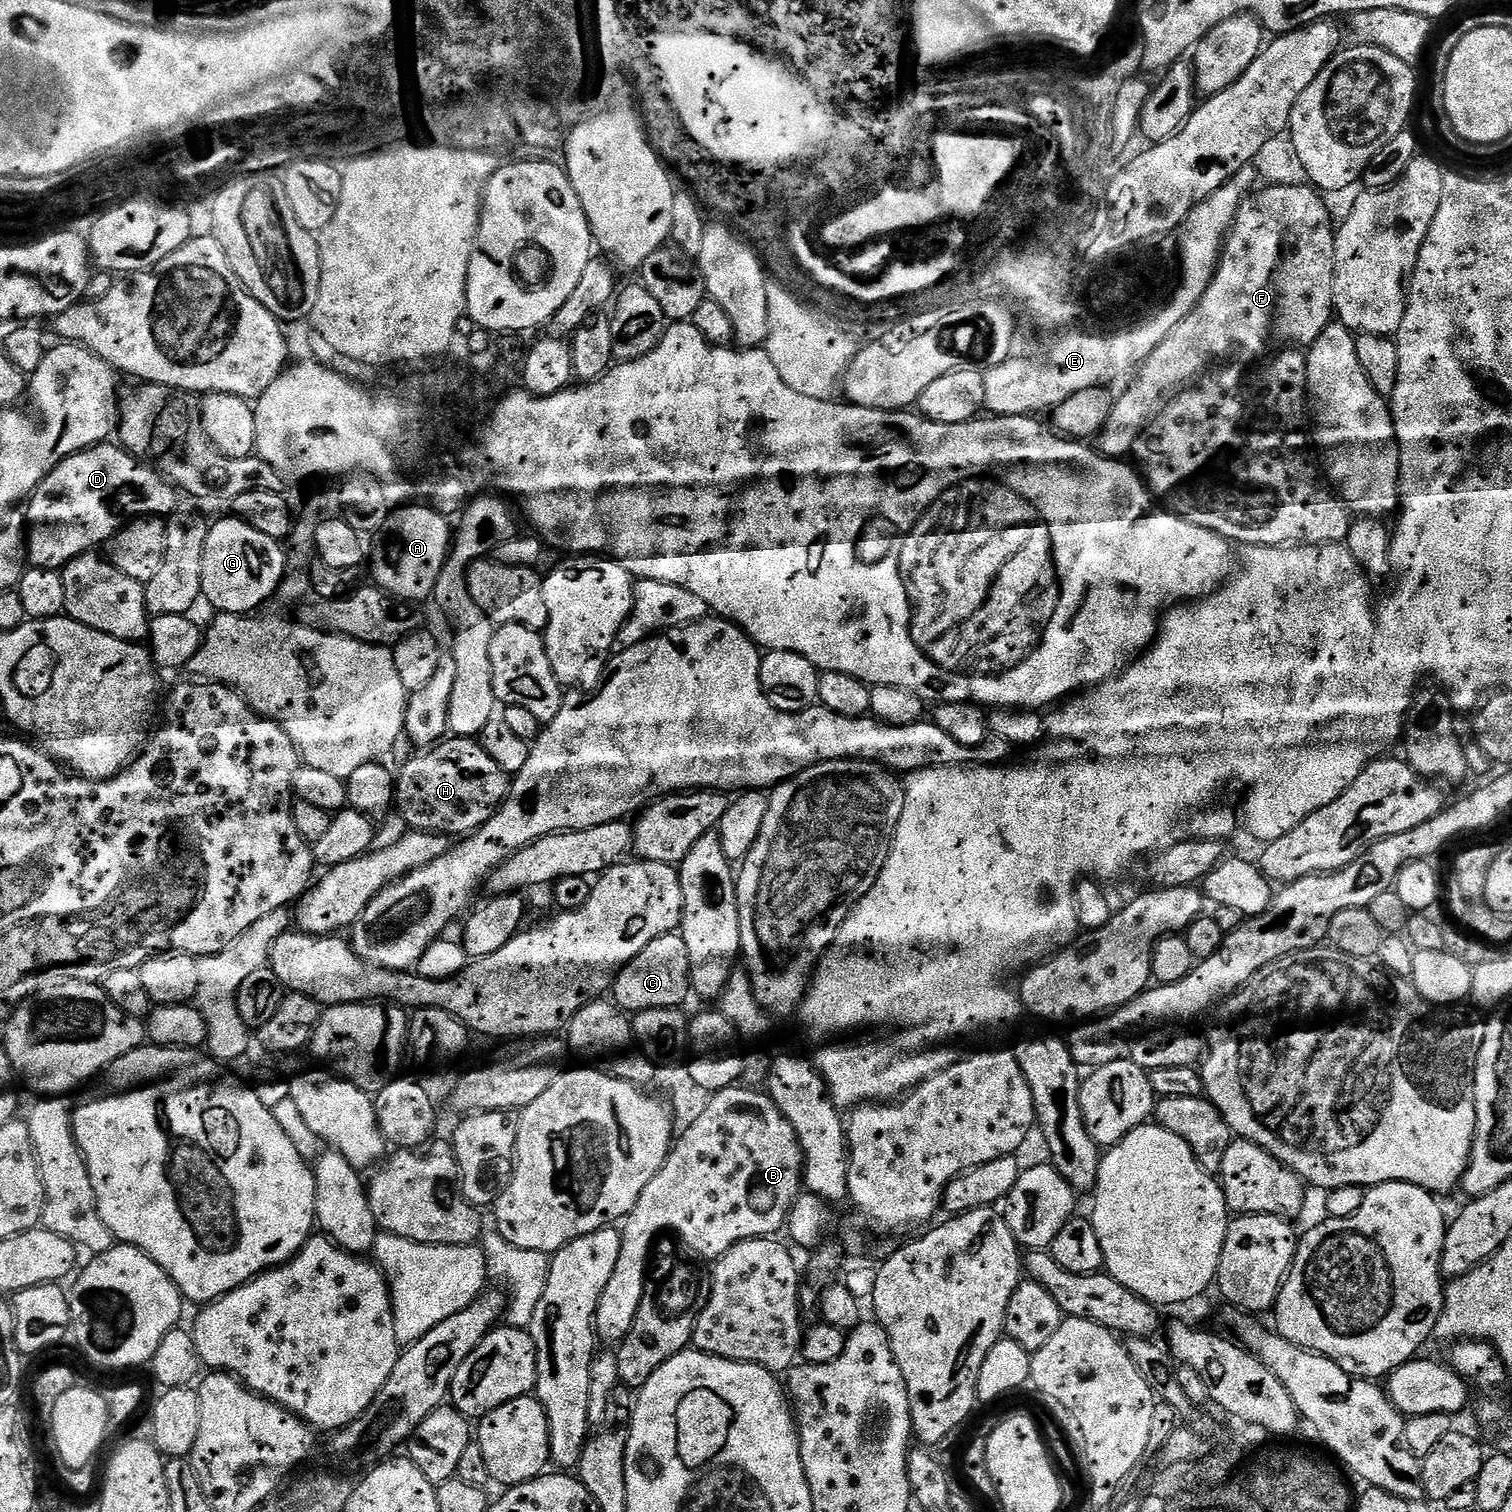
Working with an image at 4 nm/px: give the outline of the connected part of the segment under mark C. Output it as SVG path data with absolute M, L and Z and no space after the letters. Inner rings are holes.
M679 934L654 938L635 956L630 963L615 973L612 996L617 1008L628 1014L635 1014L650 1008L680 1008L683 1000L690 996L690 958L686 942Z

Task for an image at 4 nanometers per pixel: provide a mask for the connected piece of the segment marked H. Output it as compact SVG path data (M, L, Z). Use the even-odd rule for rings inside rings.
M448 738L429 747L421 756L408 760L394 780L394 804L409 829L463 838L483 826L504 803L510 787L510 776L486 754L480 743L472 738Z

